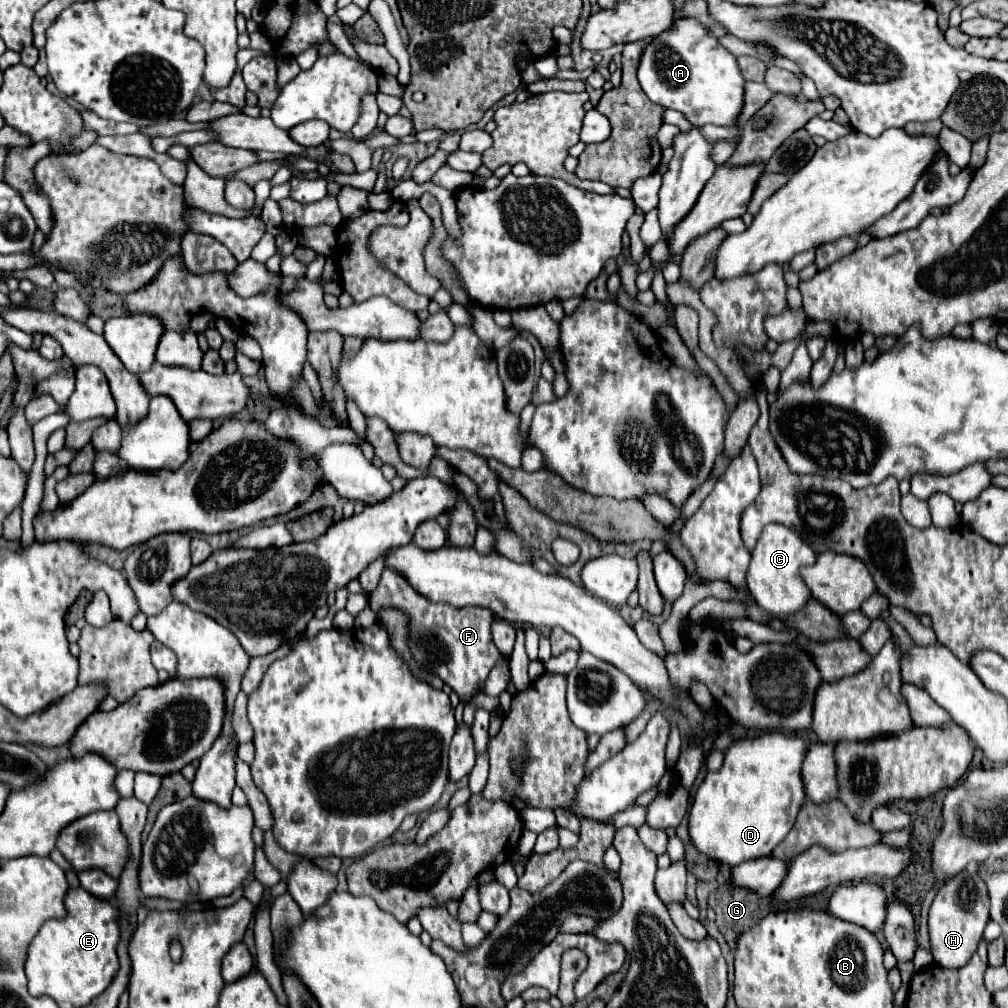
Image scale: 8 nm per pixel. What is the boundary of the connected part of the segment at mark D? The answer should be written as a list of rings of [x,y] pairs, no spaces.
[[[766,733],[756,739],[742,739],[728,747],[724,755],[724,765],[716,773],[708,773],[704,783],[694,795],[694,803],[688,819],[690,845],[696,847],[702,855],[726,863],[730,867],[766,857],[772,849],[788,835],[792,829],[800,805],[804,803],[804,785],[800,781],[800,765],[806,753],[806,743],[800,737],[788,737],[784,733]]]

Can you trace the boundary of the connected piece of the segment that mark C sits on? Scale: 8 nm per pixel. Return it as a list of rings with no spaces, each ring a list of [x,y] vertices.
[[[770,523],[762,529],[762,535],[756,543],[756,549],[752,551],[752,561],[748,567],[748,579],[746,585],[750,593],[754,595],[758,607],[762,607],[768,615],[786,619],[808,603],[812,597],[812,591],[806,587],[806,583],[800,577],[800,567],[804,565],[814,565],[816,553],[812,547],[808,547],[792,529],[780,525],[780,523]]]

